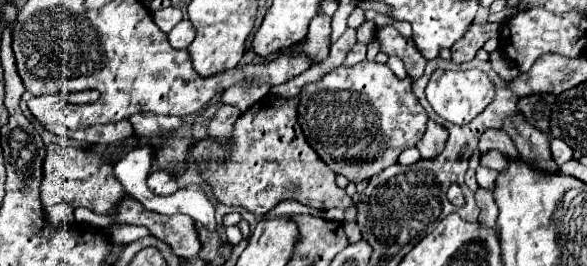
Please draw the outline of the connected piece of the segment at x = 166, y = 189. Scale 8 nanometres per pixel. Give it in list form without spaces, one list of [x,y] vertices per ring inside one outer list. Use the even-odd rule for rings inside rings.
[[[156,171],[148,175],[148,187],[156,195],[172,195],[174,191],[178,191],[178,181],[176,177],[168,175],[166,171]]]

